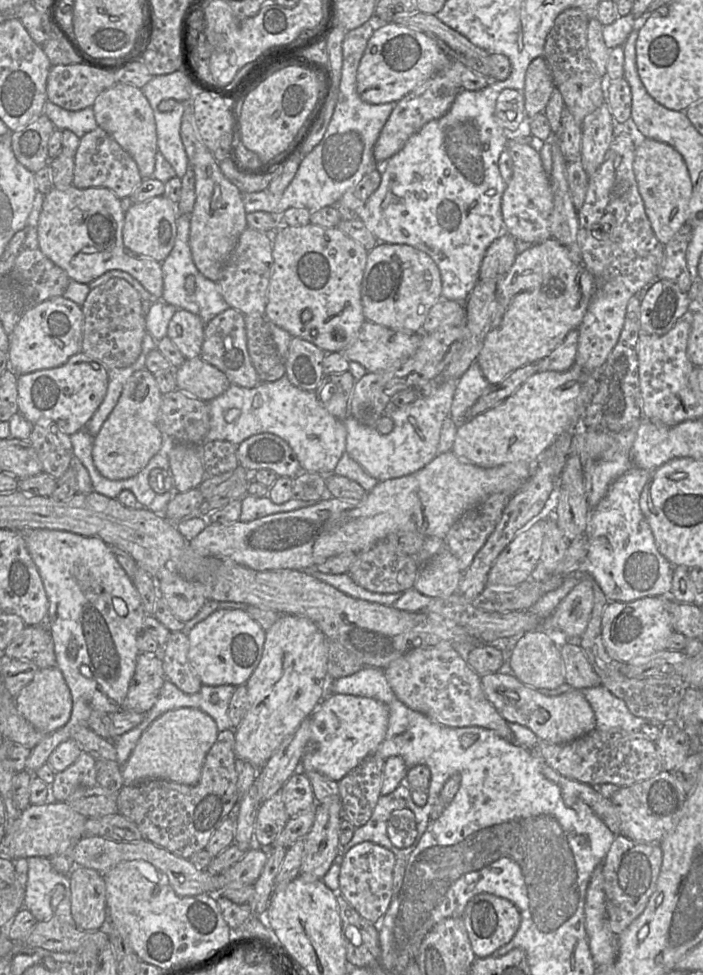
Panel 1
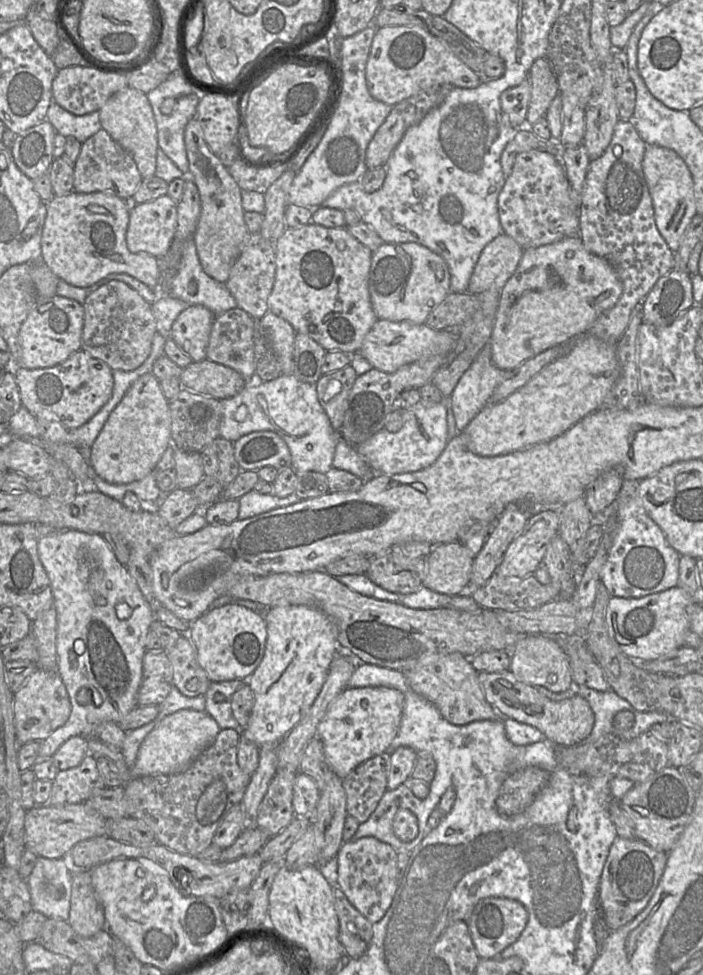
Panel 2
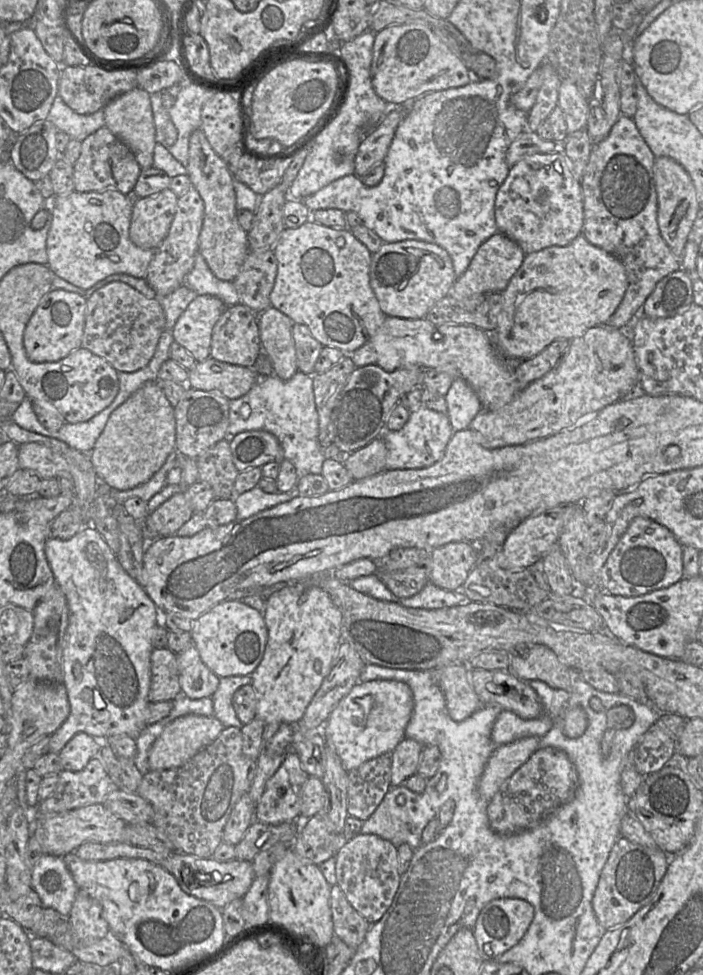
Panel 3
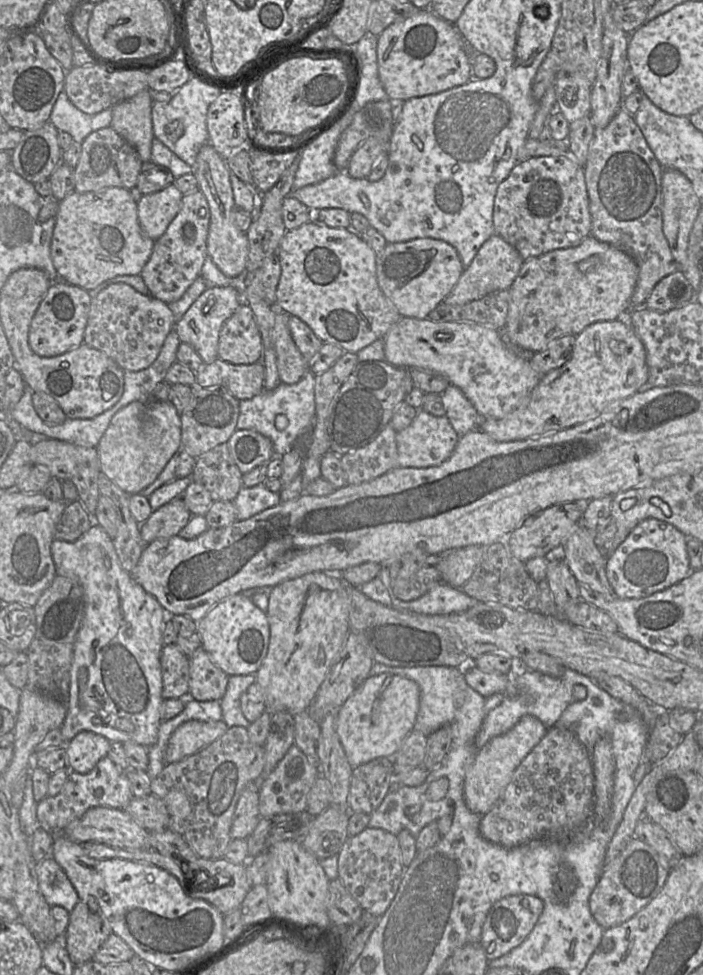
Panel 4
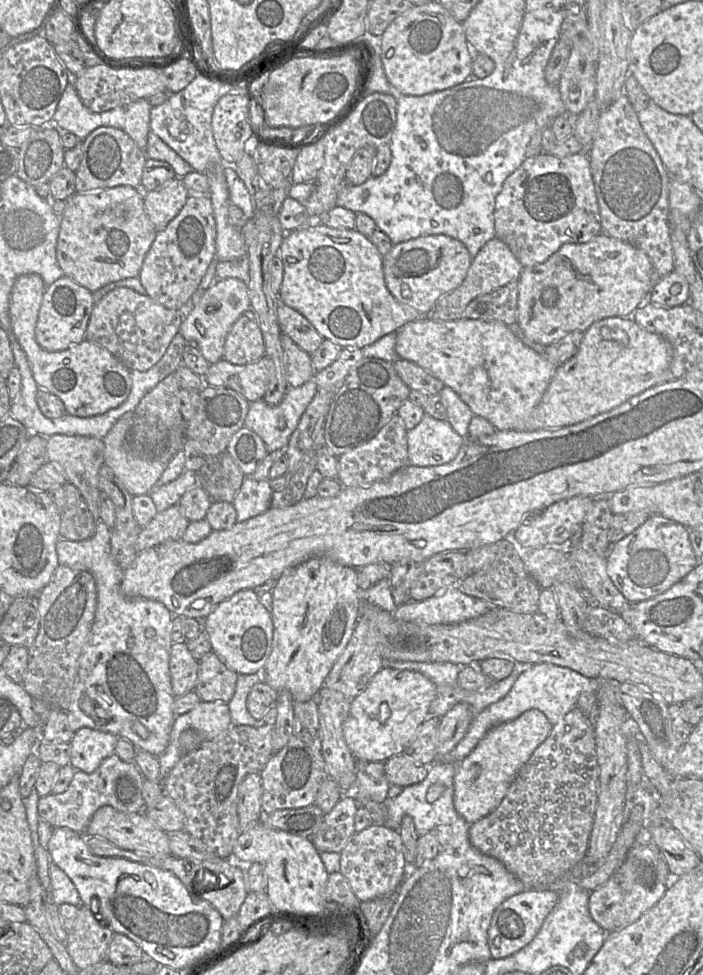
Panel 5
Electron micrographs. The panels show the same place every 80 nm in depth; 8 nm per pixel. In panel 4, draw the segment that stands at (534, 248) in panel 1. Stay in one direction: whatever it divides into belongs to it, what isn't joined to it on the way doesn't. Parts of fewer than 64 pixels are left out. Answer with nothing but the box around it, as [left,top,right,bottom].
[500,235,638,353]

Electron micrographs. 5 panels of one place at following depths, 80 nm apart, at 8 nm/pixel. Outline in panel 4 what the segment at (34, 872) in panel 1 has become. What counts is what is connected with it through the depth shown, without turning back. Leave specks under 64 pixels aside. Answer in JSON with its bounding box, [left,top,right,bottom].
[36,856,80,912]

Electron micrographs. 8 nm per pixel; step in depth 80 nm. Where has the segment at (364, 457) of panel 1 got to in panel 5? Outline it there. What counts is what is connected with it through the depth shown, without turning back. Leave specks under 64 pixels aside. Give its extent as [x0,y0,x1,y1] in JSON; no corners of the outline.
[407,413,464,466]

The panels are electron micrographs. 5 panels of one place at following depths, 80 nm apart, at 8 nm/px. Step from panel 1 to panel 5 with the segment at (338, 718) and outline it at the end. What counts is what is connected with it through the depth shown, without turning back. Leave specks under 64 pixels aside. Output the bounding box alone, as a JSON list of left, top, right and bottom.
[343,668,436,762]

